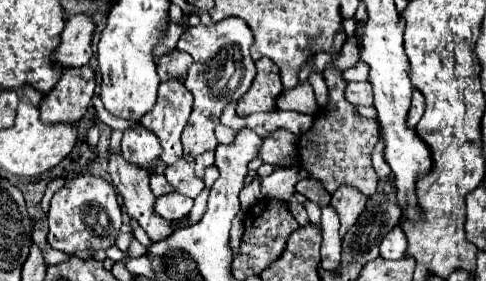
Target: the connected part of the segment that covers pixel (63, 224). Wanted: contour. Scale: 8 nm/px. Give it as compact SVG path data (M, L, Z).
M78 176L54 192L48 222L50 232L46 240L60 252L74 254L78 250L108 250L116 244L116 236L122 226L122 212L110 182L98 176Z

